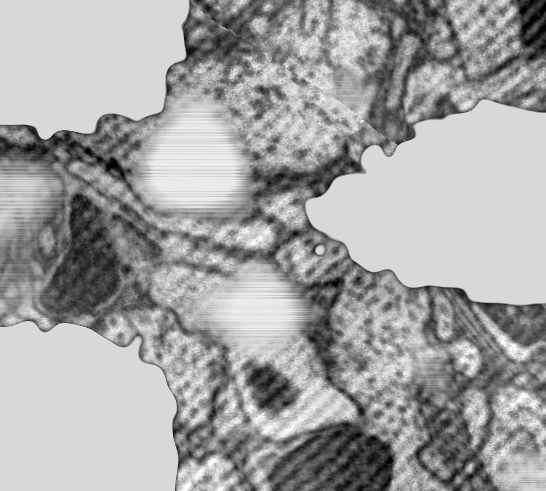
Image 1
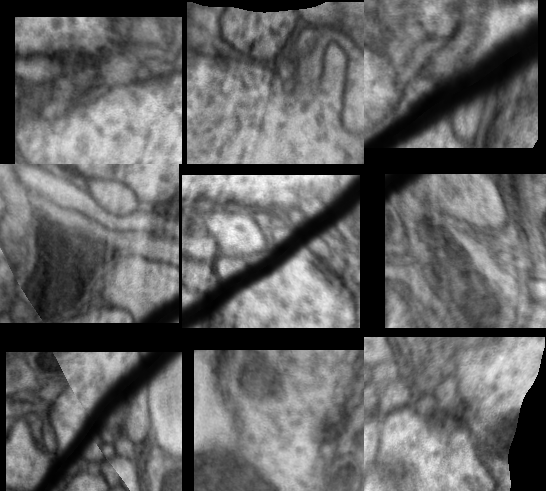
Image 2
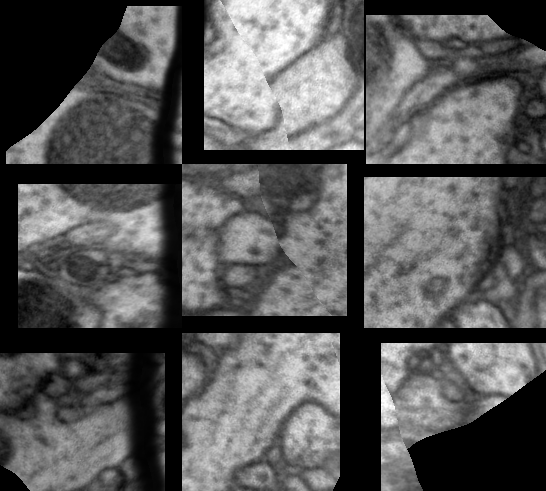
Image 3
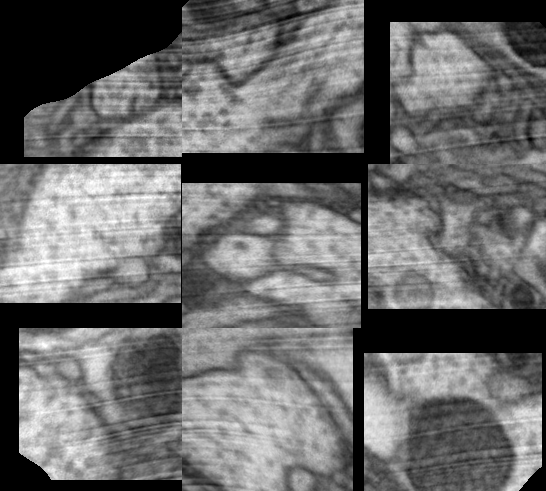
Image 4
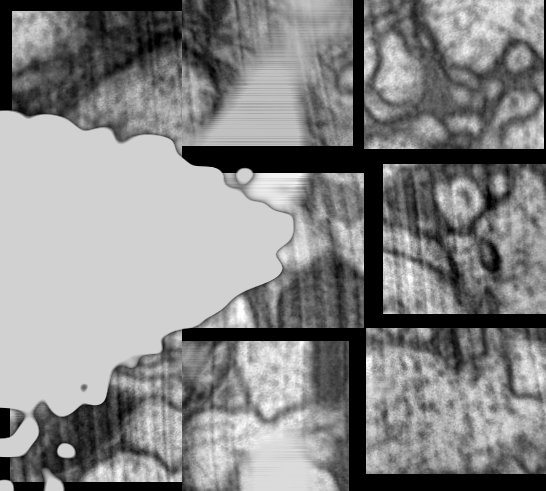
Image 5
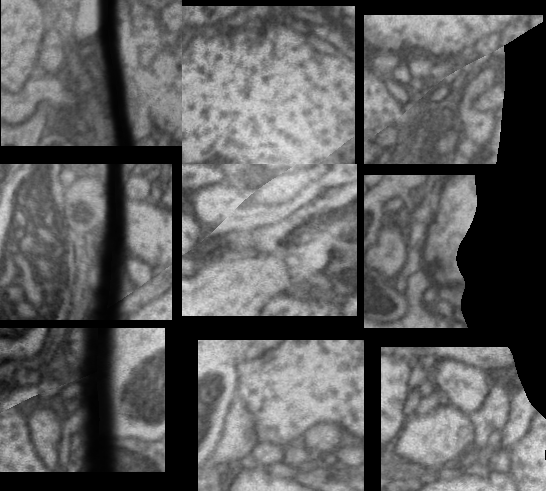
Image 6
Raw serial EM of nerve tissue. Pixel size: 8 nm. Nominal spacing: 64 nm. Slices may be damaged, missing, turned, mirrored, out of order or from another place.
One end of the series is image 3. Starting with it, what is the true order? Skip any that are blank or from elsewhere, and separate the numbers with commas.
3, 4, 5, 2, 1, 6

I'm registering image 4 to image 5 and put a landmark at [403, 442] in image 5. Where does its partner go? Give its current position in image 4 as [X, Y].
[162, 173]

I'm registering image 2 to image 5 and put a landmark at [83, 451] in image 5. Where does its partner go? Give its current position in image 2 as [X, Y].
[54, 306]

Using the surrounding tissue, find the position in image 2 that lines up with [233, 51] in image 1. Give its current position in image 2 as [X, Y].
[232, 62]

